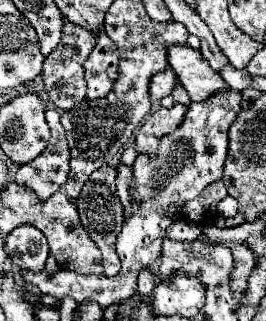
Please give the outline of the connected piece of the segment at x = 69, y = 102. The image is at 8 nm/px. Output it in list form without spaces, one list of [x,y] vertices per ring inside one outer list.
[[[64,20],[64,30],[62,30],[62,40],[58,44],[58,48],[46,56],[44,60],[44,86],[46,86],[46,92],[50,96],[50,100],[62,108],[62,110],[70,110],[76,102],[84,100],[86,96],[86,80],[84,80],[84,60],[88,58],[88,54],[92,52],[96,44],[96,32],[88,32],[88,30],[82,30],[80,26],[76,24],[70,24],[68,20]]]

